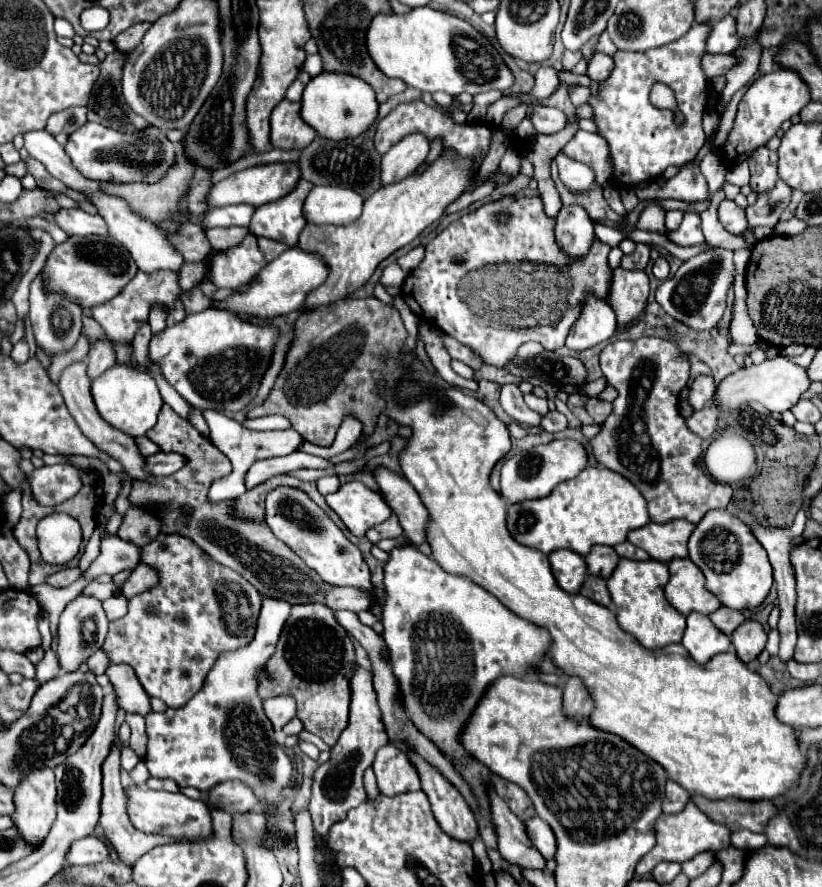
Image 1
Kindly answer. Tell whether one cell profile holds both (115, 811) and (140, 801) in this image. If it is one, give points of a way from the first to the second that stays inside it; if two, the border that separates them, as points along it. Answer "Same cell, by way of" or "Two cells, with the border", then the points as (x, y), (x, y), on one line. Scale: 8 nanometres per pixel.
Two cells, with the border (124, 789), (128, 818), (139, 831), (147, 834), (163, 834), (176, 839), (185, 839), (185, 841)

